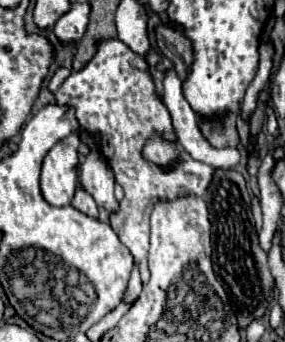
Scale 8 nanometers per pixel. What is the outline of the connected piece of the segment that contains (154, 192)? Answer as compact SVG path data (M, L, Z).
M119 38L101 40L91 62L59 86L55 92L57 104L69 104L77 108L77 118L83 130L91 134L99 132L99 152L109 162L117 184L123 186L125 198L119 204L119 212L109 218L111 228L119 240L131 250L135 262L139 262L143 284L149 282L147 250L149 250L149 214L161 200L177 200L183 196L201 198L211 182L213 168L193 160L181 146L175 162L165 168L143 158L143 146L153 134L177 144L177 134L171 124L171 116L155 92L155 82L149 72L147 58L135 54Z

